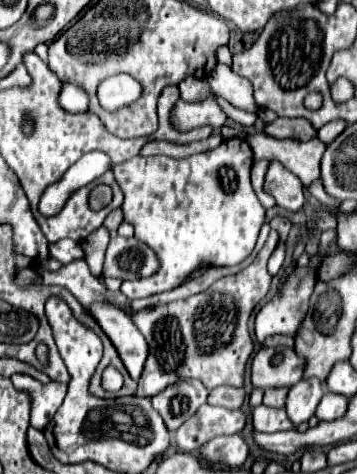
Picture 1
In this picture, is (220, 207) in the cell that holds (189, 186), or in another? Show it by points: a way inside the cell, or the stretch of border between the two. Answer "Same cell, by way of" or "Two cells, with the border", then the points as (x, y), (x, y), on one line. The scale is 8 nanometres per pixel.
Same cell, by way of (200, 207)

